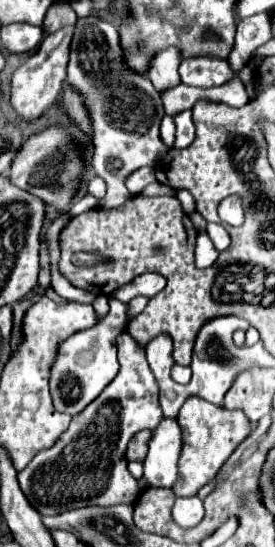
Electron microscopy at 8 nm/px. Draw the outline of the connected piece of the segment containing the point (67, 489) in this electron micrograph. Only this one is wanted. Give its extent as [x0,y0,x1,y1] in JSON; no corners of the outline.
[17,331,163,515]

